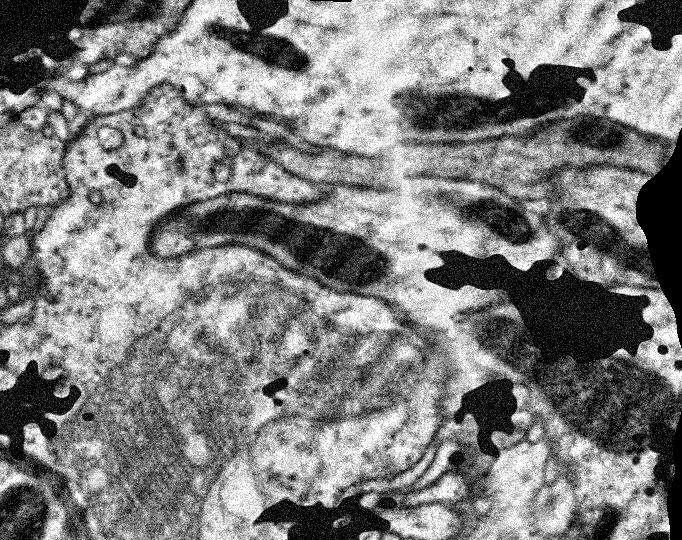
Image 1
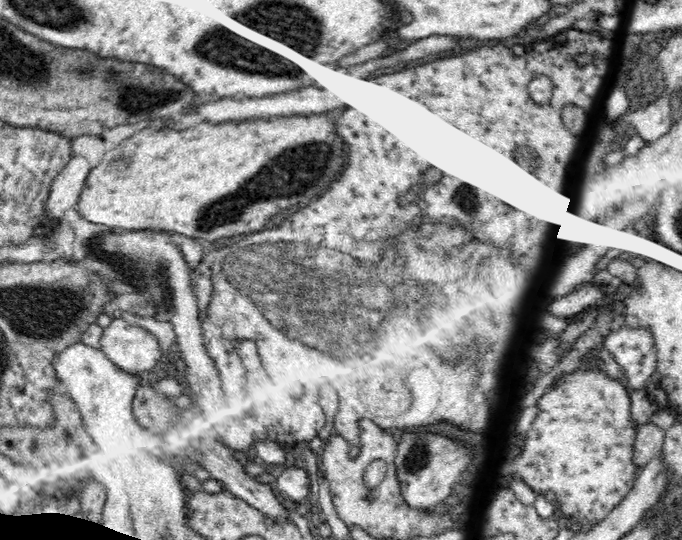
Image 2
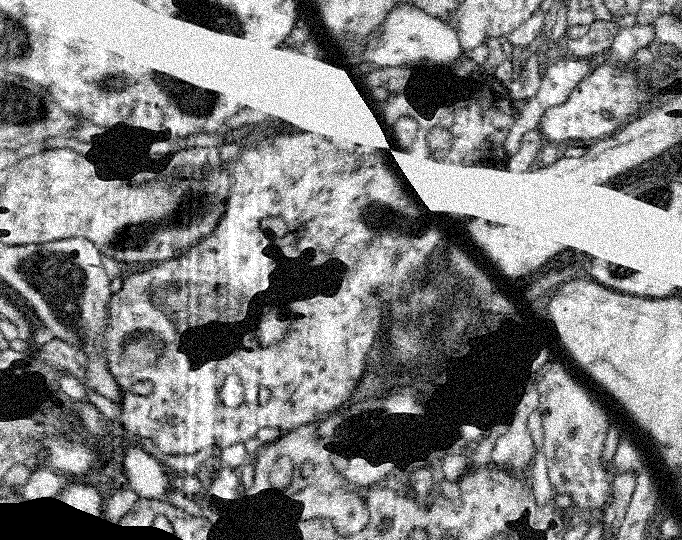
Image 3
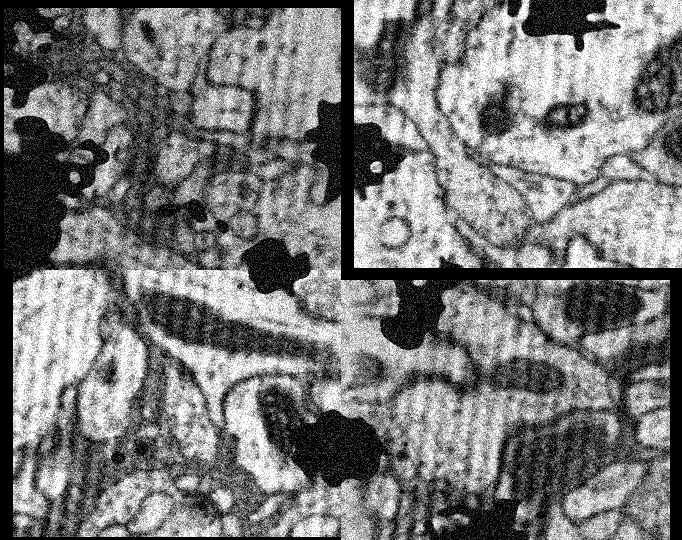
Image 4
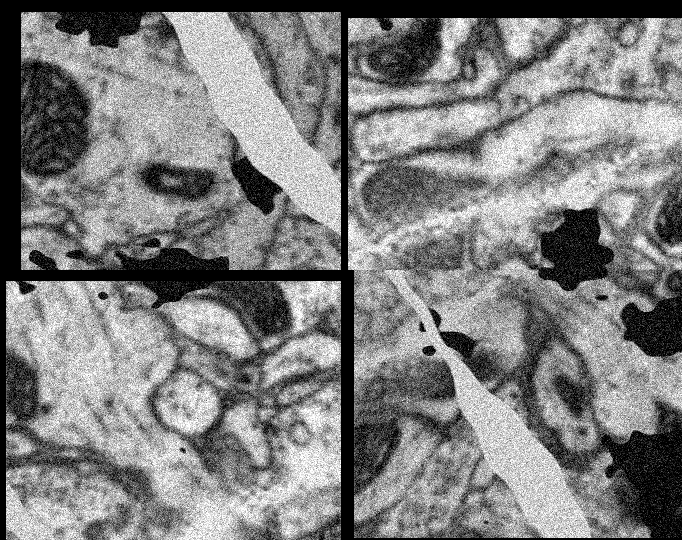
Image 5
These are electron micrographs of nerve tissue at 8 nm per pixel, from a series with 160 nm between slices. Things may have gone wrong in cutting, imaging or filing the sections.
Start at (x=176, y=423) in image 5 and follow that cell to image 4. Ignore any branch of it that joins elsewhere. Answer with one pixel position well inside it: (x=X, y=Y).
(x=215, y=109)

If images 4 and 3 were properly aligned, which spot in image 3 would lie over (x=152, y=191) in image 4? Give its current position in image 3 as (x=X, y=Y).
(x=498, y=147)

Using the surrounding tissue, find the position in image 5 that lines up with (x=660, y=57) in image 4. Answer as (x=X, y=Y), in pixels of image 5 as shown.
(x=52, y=93)

